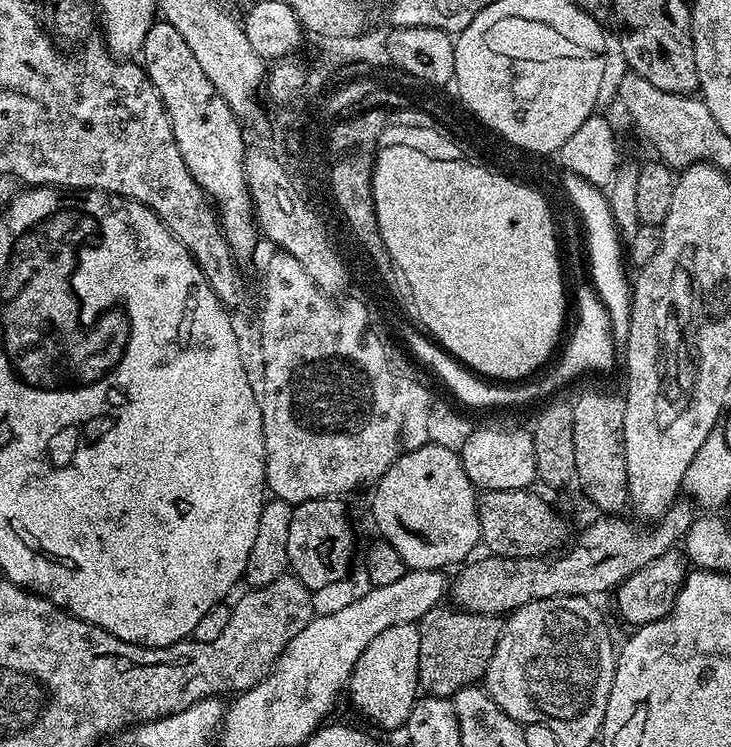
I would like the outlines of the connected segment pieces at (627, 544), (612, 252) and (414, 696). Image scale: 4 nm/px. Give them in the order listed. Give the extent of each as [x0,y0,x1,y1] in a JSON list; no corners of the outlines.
[[450,498,697,617],[561,171,632,366],[346,624,421,729]]

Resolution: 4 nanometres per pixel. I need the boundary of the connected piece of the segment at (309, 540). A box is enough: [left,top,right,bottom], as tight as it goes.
[287,496,356,590]

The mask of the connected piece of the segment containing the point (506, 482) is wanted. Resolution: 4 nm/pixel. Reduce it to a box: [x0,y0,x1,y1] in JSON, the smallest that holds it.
[458,427,537,492]

